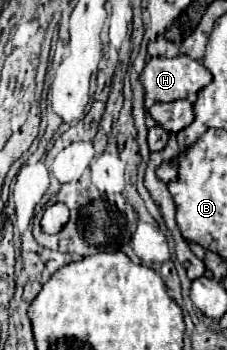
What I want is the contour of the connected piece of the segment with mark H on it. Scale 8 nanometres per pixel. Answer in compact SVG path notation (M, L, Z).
M177 55L173 59L153 57L143 73L141 83L145 87L145 105L169 103L177 99L195 97L205 85L211 83L211 73L201 61L187 55Z

